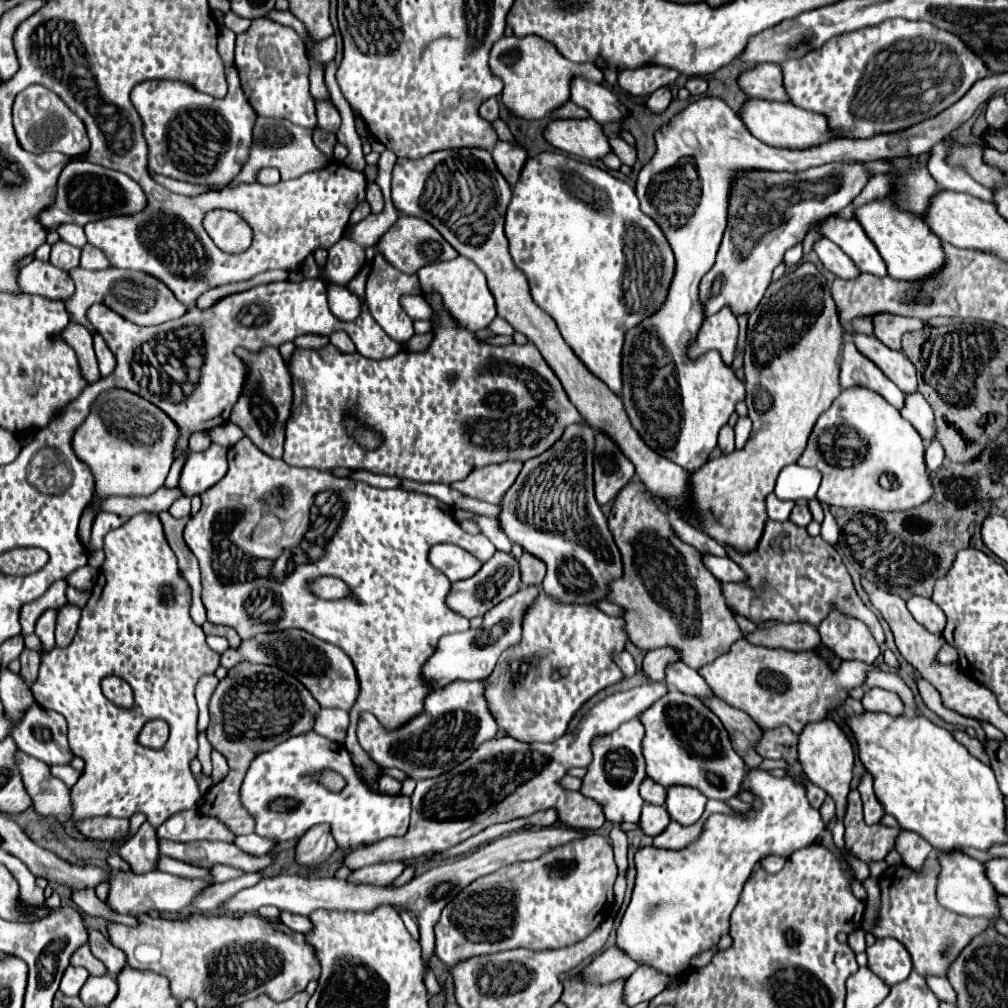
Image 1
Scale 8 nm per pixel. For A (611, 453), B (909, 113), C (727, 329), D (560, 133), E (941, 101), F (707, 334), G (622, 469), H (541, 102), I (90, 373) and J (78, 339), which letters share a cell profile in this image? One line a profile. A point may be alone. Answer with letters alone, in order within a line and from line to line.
A G
B E
C F
D
H
I J

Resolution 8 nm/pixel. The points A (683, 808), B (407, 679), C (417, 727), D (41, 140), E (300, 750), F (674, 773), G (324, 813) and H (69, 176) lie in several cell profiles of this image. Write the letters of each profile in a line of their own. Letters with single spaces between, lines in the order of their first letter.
A
B
C
D
E G
F
H

